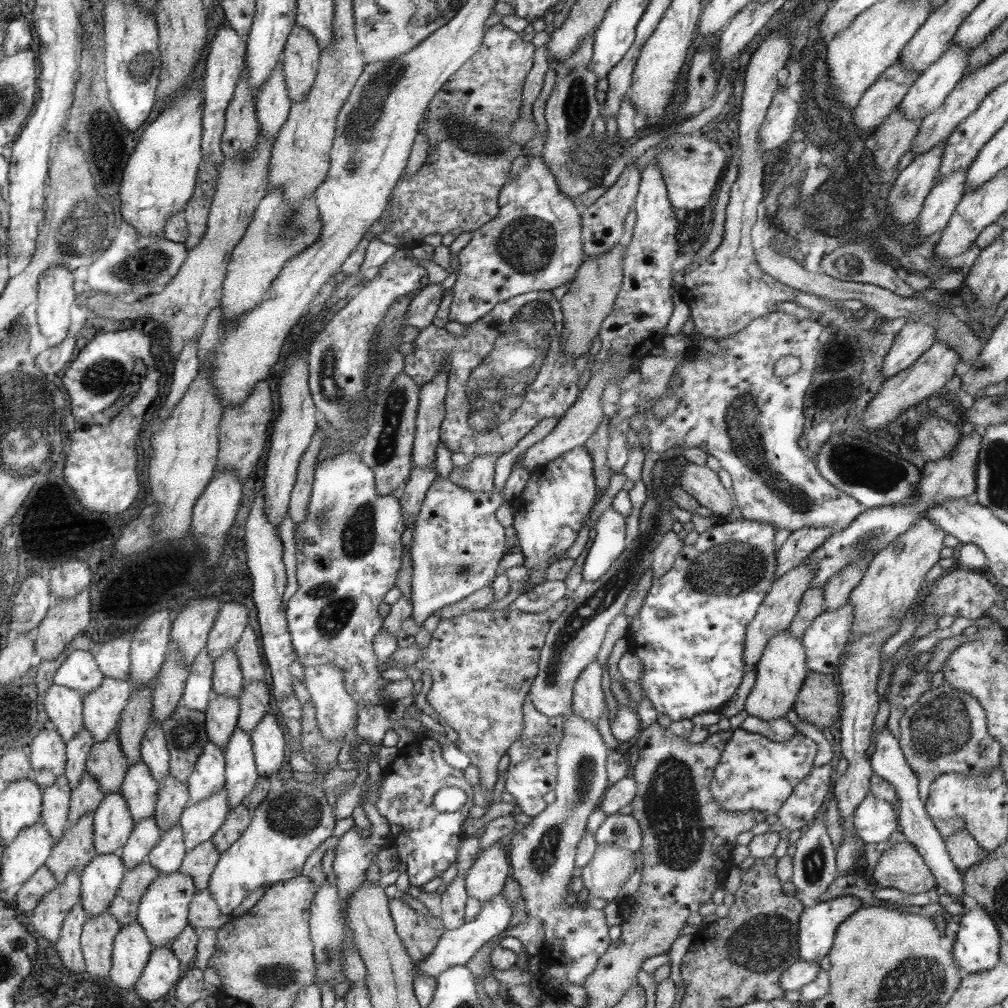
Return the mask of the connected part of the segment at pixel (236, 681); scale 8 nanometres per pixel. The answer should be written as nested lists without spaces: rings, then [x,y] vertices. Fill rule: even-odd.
[[[234,649],[228,650],[213,661],[212,681],[215,695],[234,697],[234,699],[238,699],[242,695],[246,683]]]

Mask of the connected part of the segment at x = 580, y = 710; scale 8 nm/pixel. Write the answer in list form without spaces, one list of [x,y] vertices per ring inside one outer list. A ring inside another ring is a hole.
[[[596,660],[595,663],[588,665],[578,679],[578,683],[574,689],[574,703],[571,710],[576,716],[582,717],[584,720],[593,722],[597,727],[597,722],[605,715],[604,707],[606,707],[605,694],[602,691],[602,666]]]

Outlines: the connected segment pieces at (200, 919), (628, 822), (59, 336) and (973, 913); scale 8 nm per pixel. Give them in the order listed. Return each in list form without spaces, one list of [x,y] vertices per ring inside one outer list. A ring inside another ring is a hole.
[[[207,888],[197,891],[190,901],[188,922],[198,931],[202,928],[219,929],[230,918],[231,915],[222,914]]]
[[[614,813],[596,830],[595,839],[599,845],[617,844],[636,851],[642,844],[642,829],[632,815]]]
[[[50,265],[38,280],[38,304],[33,315],[37,326],[49,343],[56,346],[66,339],[72,318],[77,316],[74,276],[70,267]]]
[[[982,907],[968,910],[953,943],[952,954],[963,974],[992,970],[999,962],[1000,935],[995,920]]]

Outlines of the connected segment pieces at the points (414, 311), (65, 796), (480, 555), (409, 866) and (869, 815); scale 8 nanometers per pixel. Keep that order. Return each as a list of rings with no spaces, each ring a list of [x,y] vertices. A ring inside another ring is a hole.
[[[434,284],[423,287],[419,293],[411,300],[405,324],[410,327],[426,328],[432,324],[445,290],[440,284]]]
[[[62,775],[50,788],[42,790],[41,821],[54,837],[55,843],[63,838],[72,825],[70,823],[72,790],[69,784],[67,777]]]
[[[545,418],[518,440],[510,452],[496,459],[494,490],[490,492],[470,492],[446,477],[438,477],[432,482],[420,505],[410,545],[413,570],[411,617],[419,626],[442,607],[460,602],[481,588],[490,587],[501,572],[499,564],[506,554],[506,537],[505,528],[496,519],[495,512],[505,502],[503,488],[511,466],[519,454],[550,434],[557,424],[558,419]]]
[[[428,736],[416,737],[396,759],[389,764],[381,778],[380,796],[374,806],[387,818],[390,825],[388,841],[396,848],[399,860],[406,862],[406,870],[412,885],[421,887],[457,862],[456,846],[462,840],[462,824],[468,818],[468,810],[474,805],[473,786],[466,780],[464,772],[452,768],[443,758],[441,744]],[[440,788],[462,789],[468,802],[456,812],[438,812],[433,798]]]
[[[868,794],[856,807],[855,816],[853,816],[859,838],[866,844],[888,840],[892,832],[898,830],[899,820],[896,820],[896,811],[888,801]]]

